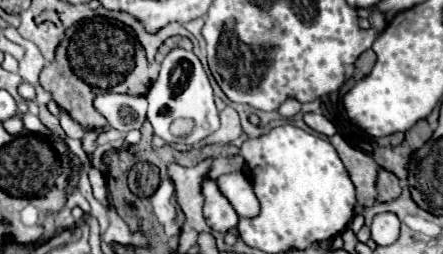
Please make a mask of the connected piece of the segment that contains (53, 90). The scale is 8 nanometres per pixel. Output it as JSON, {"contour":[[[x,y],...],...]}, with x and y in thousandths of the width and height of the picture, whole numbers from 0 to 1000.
{"contour":[[[165,106],[156,110],[147,146],[135,161],[133,181],[124,205],[124,228],[115,248],[106,248],[88,295],[88,327],[102,358],[111,358],[120,374],[120,398],[147,429],[187,508],[233,508],[242,484],[237,484],[237,461],[210,421],[210,390],[214,390],[217,358],[210,358],[201,335],[192,335],[183,311],[174,311],[165,287],[160,287],[160,264],[151,248],[151,177],[156,177],[156,138],[160,138]]]}

